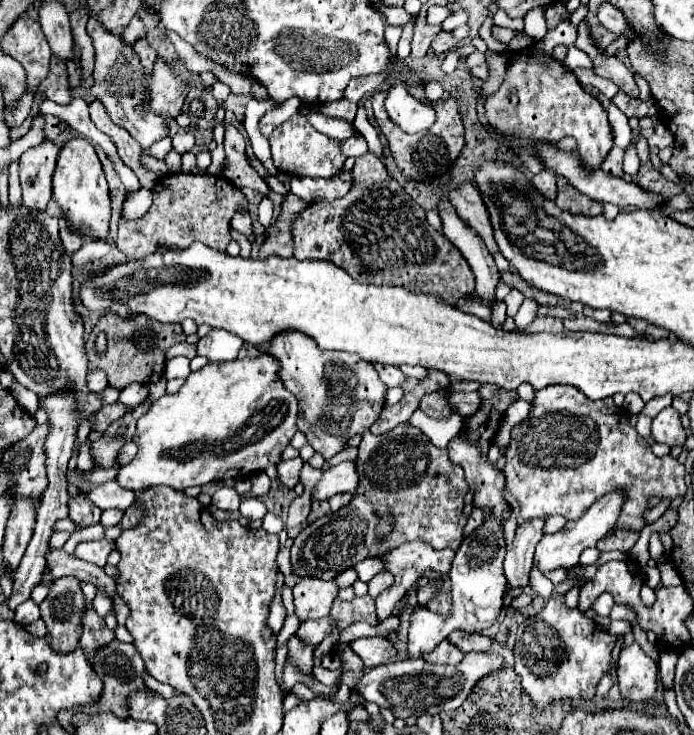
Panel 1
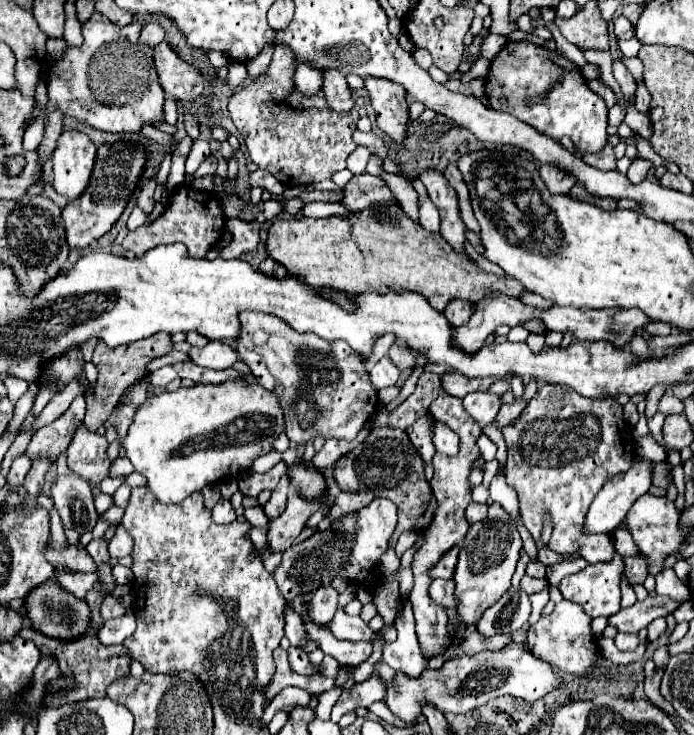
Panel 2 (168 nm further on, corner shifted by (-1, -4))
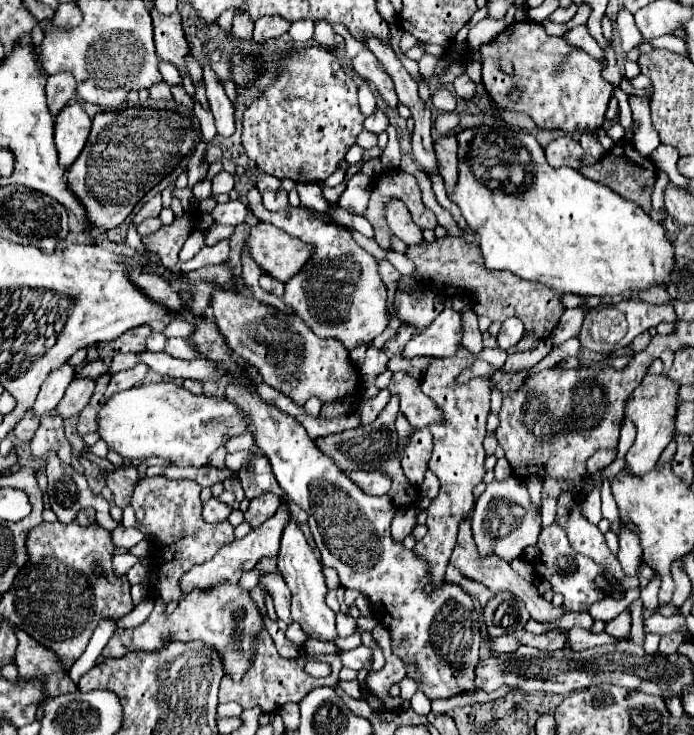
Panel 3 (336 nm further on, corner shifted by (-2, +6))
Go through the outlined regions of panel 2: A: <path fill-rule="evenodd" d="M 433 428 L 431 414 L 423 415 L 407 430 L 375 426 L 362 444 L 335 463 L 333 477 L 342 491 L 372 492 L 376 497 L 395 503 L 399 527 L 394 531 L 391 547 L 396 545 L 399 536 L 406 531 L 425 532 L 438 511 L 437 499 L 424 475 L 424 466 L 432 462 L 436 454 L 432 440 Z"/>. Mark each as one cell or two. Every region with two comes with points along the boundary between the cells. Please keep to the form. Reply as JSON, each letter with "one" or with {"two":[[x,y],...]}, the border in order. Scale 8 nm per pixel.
{"A":{"two":[[406,430],[408,438],[425,464]]}}

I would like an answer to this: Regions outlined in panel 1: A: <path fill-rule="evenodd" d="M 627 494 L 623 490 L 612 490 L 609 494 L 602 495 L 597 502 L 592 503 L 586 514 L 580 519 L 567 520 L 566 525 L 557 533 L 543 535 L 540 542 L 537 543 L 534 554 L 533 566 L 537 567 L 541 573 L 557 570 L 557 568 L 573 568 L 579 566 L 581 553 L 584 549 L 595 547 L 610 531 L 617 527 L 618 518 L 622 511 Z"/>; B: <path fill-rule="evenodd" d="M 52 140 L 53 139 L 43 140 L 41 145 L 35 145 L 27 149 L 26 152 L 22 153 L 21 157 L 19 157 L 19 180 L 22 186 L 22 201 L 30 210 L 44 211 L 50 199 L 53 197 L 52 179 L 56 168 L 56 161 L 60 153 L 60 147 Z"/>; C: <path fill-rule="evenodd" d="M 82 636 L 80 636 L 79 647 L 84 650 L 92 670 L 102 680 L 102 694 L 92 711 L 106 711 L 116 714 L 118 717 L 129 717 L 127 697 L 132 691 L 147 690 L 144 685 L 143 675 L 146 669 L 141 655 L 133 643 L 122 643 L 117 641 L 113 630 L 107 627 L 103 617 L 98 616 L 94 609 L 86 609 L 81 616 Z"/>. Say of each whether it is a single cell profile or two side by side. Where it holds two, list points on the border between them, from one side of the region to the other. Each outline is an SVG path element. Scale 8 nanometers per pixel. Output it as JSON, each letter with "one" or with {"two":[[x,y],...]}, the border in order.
{"A":"one","B":"one","C":{"two":[[114,639],[104,644],[90,660]]}}

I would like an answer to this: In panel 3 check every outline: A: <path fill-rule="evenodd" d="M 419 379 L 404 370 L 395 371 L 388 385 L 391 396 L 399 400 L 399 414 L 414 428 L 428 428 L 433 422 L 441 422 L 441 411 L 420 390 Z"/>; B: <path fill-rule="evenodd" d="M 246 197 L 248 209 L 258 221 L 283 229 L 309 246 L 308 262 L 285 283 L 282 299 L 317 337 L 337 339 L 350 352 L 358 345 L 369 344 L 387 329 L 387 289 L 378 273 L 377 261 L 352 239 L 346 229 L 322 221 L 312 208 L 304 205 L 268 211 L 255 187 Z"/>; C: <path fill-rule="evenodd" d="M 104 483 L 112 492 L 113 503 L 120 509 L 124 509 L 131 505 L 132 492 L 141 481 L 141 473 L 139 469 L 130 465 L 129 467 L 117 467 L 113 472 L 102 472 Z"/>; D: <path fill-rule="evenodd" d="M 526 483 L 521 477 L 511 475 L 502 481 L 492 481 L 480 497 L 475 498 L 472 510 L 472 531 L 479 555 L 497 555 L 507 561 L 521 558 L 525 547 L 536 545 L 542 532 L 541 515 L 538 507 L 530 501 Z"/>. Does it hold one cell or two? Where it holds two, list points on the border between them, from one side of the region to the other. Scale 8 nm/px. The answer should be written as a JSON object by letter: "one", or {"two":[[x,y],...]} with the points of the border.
{"A":"one","B":"one","C":"one","D":"one"}

